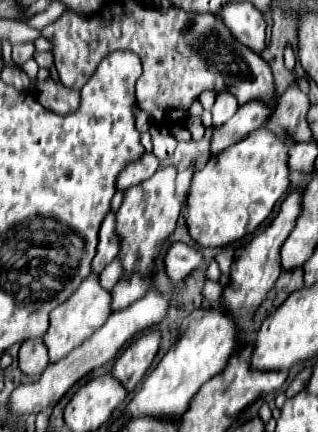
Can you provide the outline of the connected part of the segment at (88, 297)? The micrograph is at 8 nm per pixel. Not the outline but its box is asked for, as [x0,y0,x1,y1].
[42,273,112,363]

